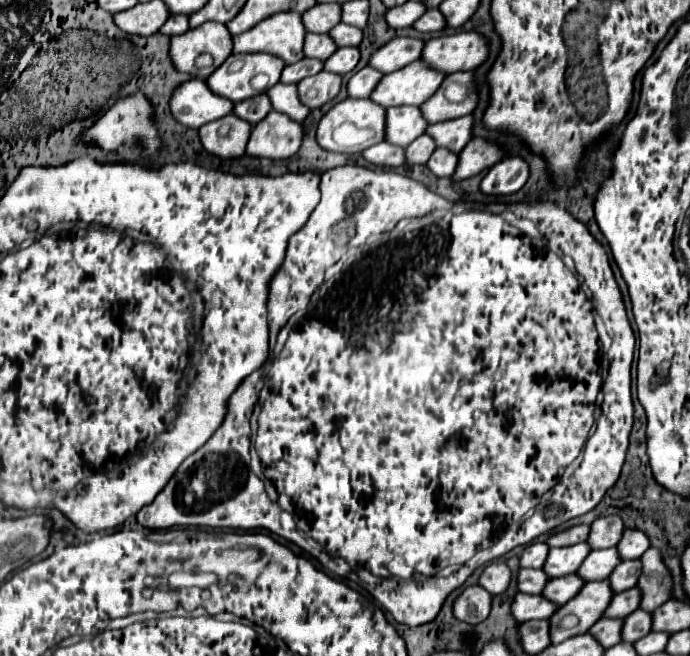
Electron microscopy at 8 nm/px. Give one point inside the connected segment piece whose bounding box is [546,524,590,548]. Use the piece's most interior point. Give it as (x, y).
(576, 534)

